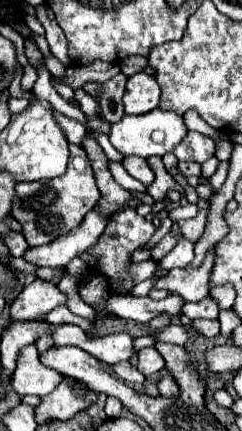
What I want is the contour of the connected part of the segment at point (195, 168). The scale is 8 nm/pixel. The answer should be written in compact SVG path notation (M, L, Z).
M177 162L177 170L189 178L189 176L201 176L201 166L197 162Z

